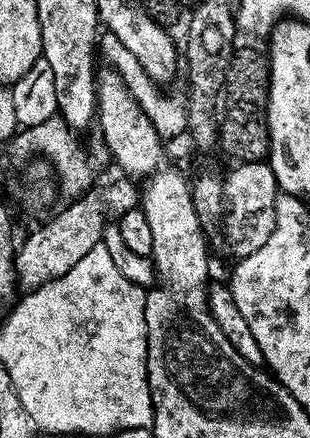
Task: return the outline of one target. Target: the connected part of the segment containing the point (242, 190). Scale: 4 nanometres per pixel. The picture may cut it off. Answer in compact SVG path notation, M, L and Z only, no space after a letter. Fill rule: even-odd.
M242 162L234 165L235 169L223 181L223 196L229 205L225 216L227 240L235 244L236 257L242 258L253 254L265 244L275 225L275 197L280 195L279 184L267 162Z

